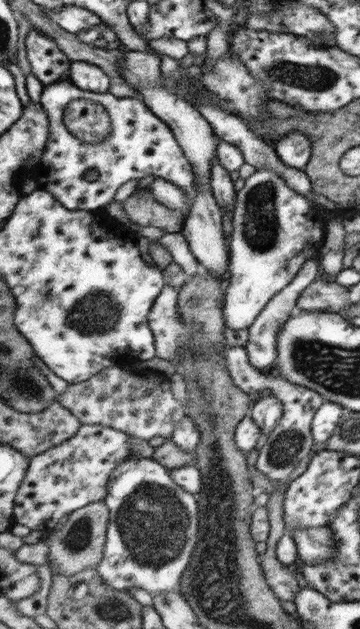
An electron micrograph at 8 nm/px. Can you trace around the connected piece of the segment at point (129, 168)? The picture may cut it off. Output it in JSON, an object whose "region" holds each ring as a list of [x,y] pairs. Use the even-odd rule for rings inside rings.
{"region":[[[59,80],[43,88],[40,104],[50,120],[50,140],[47,141],[41,160],[37,162],[39,171],[38,184],[43,190],[50,191],[67,210],[97,210],[105,207],[107,196],[113,190],[129,180],[138,180],[145,176],[159,176],[183,189],[187,194],[185,207],[176,215],[184,220],[191,213],[193,200],[197,196],[195,187],[195,173],[191,169],[191,162],[183,153],[182,146],[175,138],[171,126],[160,119],[153,111],[147,110],[143,104],[145,100],[137,98],[117,98],[109,91],[97,93],[83,90],[73,82]],[[73,100],[89,100],[104,107],[111,118],[111,131],[99,143],[85,143],[75,137],[65,123],[63,114]],[[95,169],[99,176],[97,180],[89,182],[85,175]]]}

